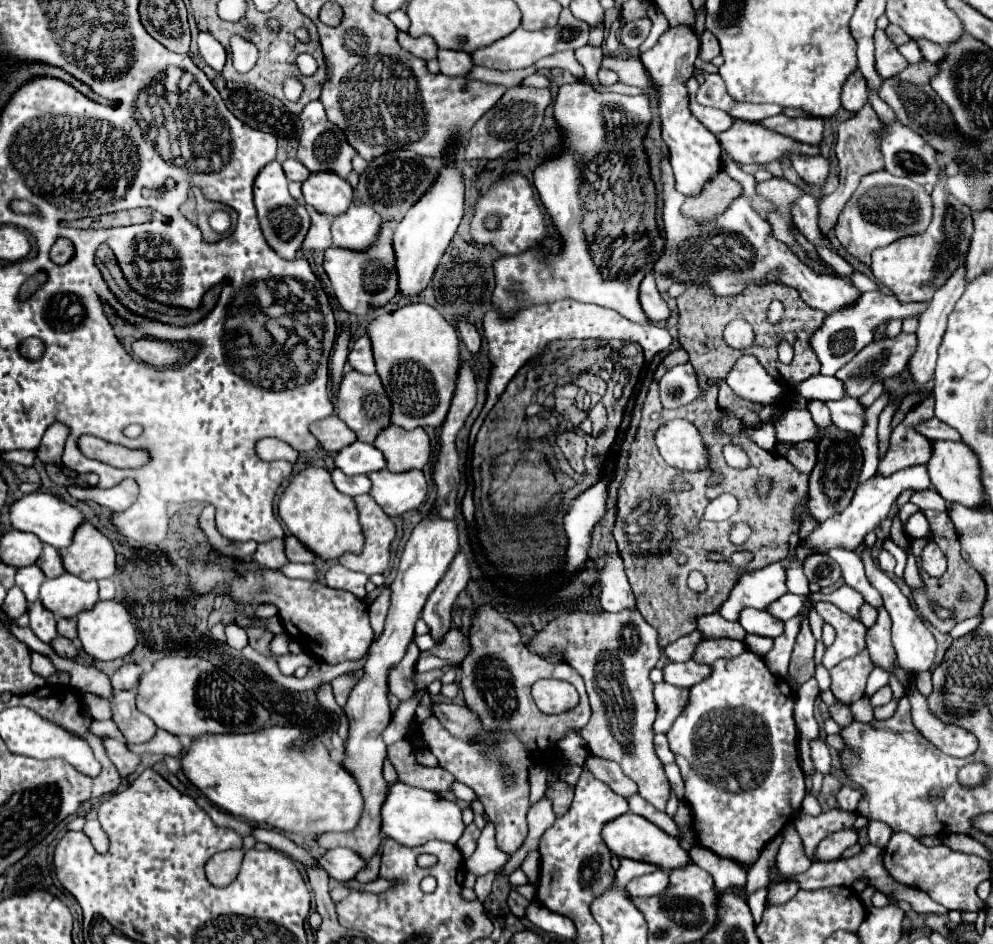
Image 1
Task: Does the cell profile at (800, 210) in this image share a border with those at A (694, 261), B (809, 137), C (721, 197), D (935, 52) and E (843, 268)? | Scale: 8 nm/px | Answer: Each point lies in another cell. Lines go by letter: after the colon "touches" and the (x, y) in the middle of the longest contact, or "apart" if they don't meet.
A: touches (790, 212)
B: apart
C: apart
D: apart
E: touches (826, 247)

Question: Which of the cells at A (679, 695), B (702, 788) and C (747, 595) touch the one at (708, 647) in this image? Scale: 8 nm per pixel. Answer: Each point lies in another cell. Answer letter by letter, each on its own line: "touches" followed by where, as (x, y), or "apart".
A: apart
B: touches (727, 656)
C: apart

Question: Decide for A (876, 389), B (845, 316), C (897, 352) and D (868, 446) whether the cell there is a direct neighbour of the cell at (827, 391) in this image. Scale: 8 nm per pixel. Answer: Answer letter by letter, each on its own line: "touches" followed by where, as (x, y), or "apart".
A: apart
B: touches (826, 374)
C: touches (840, 382)
D: apart

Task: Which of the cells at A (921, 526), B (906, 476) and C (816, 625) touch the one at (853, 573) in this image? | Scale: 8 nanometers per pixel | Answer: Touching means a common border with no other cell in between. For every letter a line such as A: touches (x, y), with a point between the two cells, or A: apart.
A: apart
B: touches (839, 544)
C: apart

